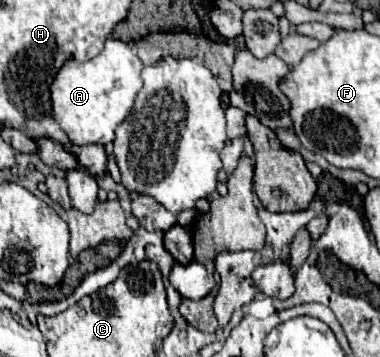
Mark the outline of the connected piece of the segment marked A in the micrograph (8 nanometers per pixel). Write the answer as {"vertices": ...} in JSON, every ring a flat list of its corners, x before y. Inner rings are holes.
{"vertices":[[109,38,103,52,87,62,67,60,49,86,53,120,65,130,75,146,105,146,113,142,115,128,131,112,141,90,141,70,143,62,137,58,137,52,115,38]]}

